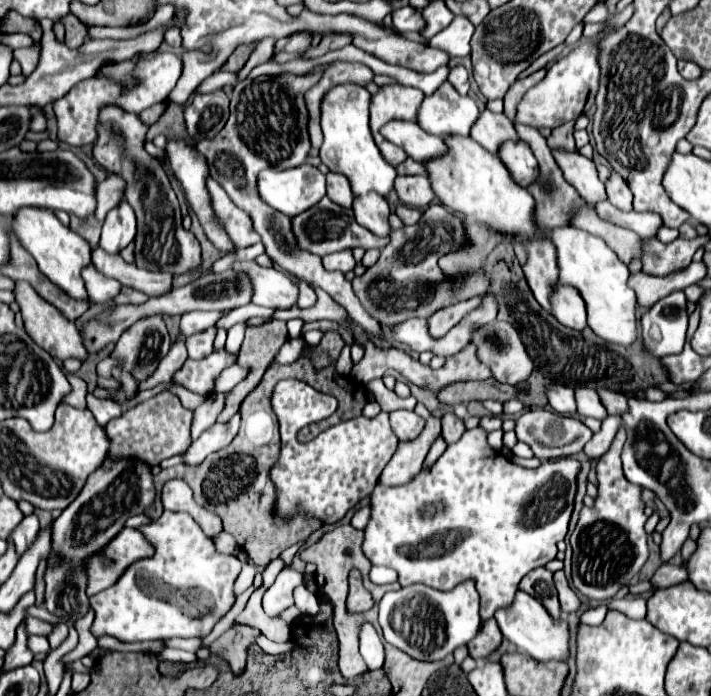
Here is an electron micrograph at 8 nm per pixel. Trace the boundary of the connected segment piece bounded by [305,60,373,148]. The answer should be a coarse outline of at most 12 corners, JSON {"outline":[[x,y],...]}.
{"outline":[[335,60],[307,90],[311,146],[321,146],[319,104],[323,94],[345,82],[365,86],[369,66]]}

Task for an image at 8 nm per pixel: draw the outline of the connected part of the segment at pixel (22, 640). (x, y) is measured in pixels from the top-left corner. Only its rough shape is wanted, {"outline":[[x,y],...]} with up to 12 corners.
{"outline":[[25,626],[17,628],[15,644],[5,650],[3,672],[27,666],[33,654],[27,648]]}

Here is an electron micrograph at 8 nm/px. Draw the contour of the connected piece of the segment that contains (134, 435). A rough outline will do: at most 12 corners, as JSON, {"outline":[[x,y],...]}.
{"outline":[[173,392],[105,424],[115,458],[157,466],[189,448],[193,410]]}

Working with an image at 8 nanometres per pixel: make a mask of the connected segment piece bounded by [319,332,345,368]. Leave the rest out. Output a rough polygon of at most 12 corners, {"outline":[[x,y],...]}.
{"outline":[[325,332],[319,348],[333,358],[333,368],[337,356],[345,342],[339,334]]}

